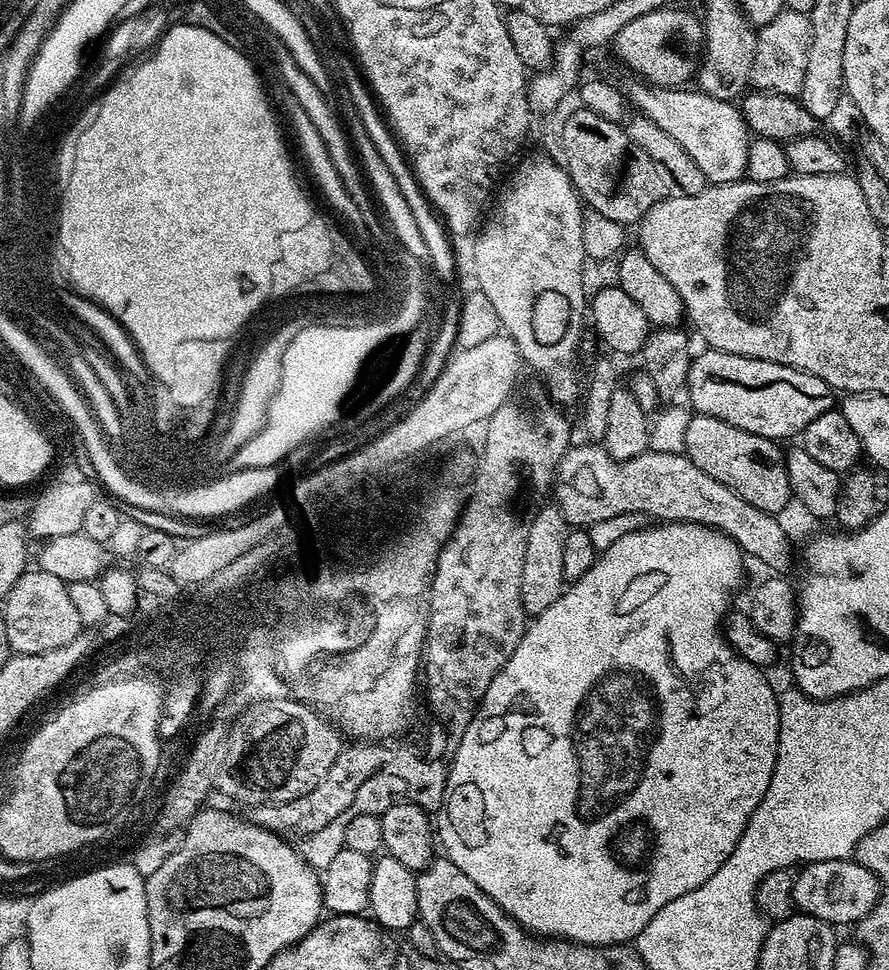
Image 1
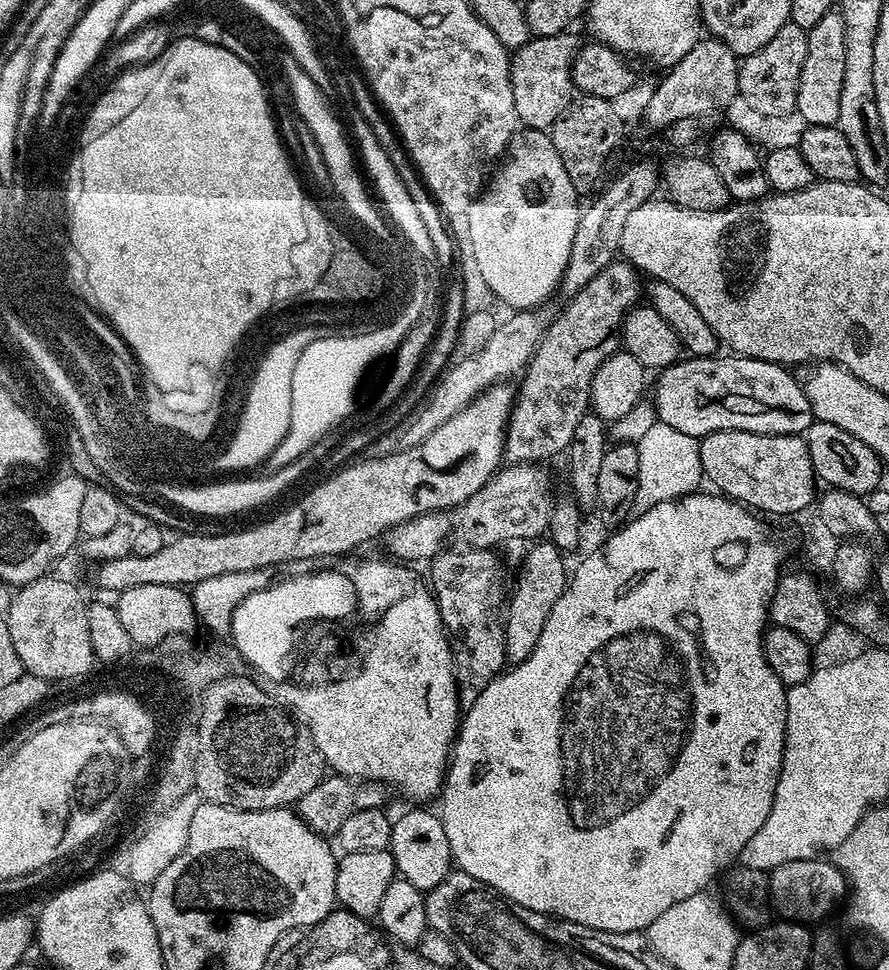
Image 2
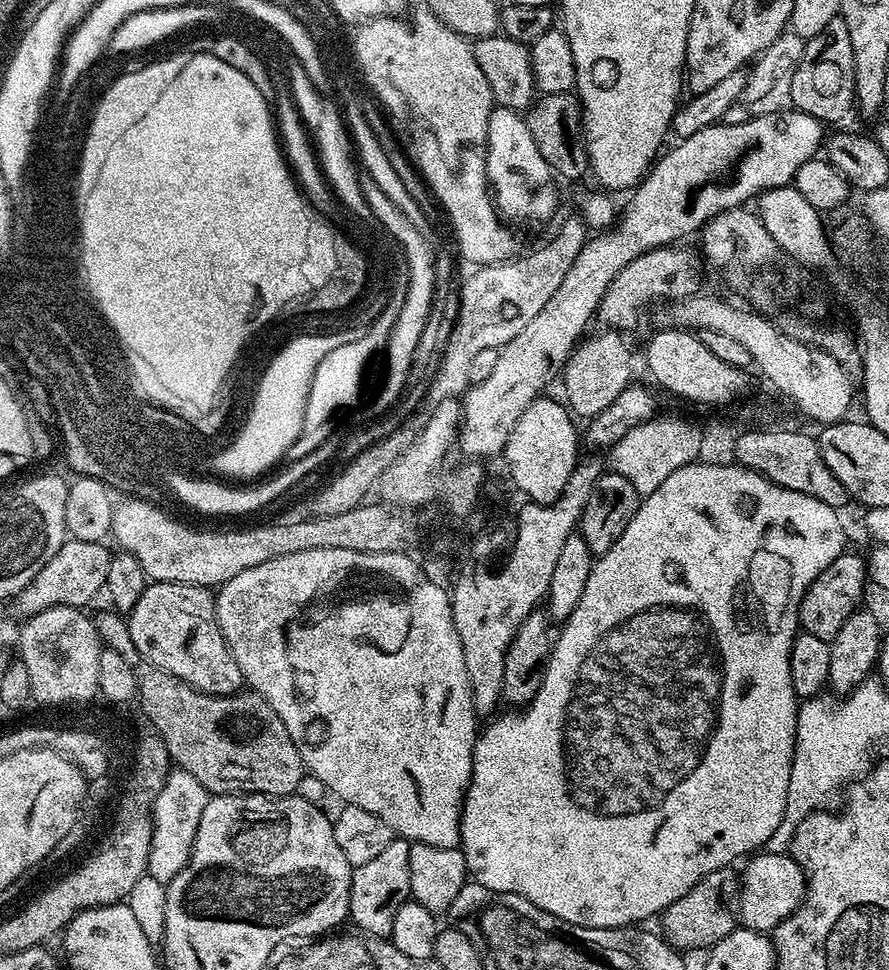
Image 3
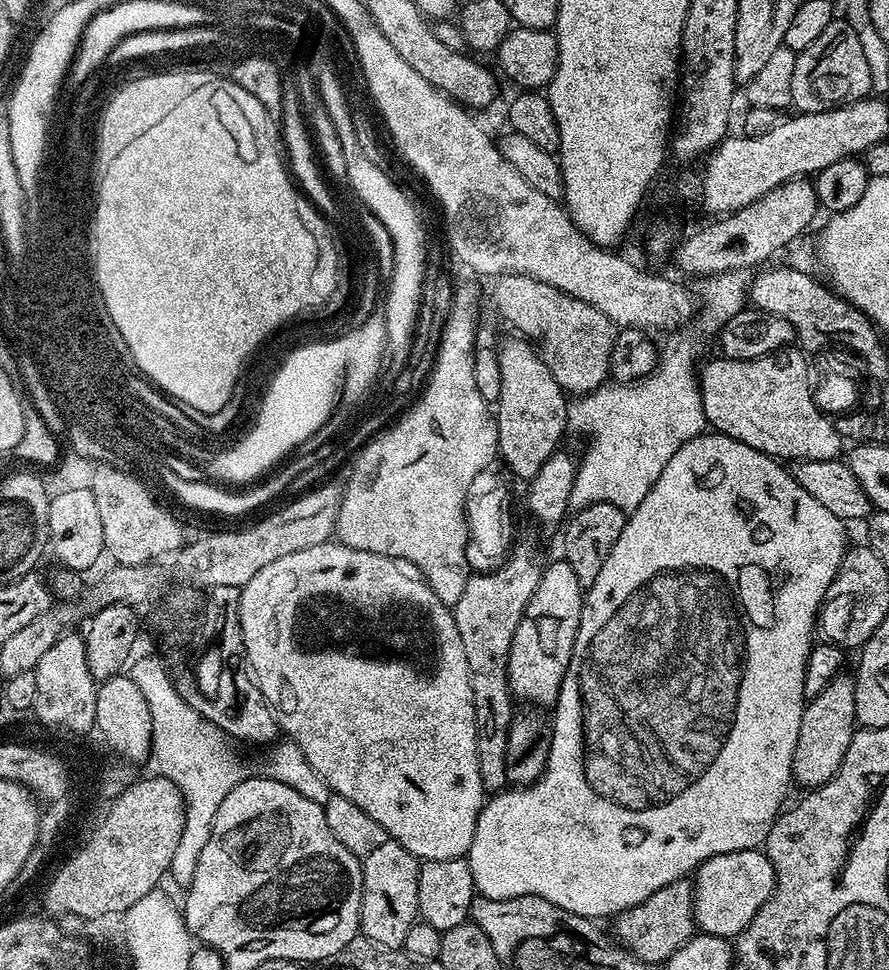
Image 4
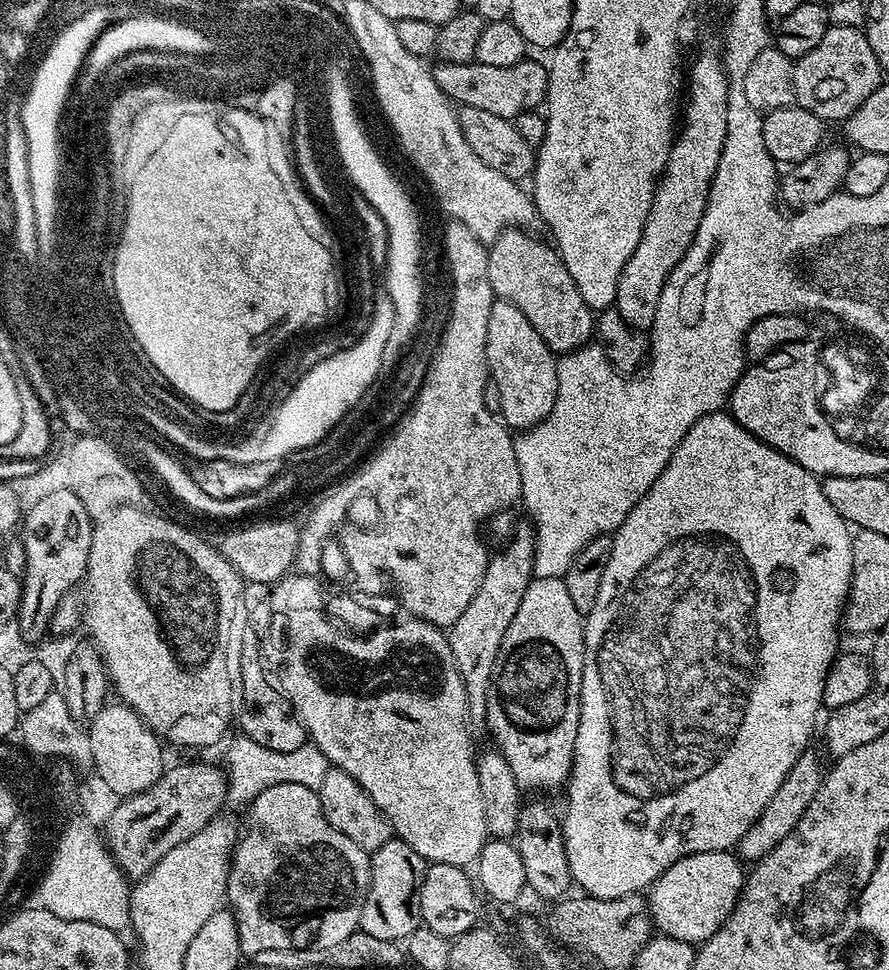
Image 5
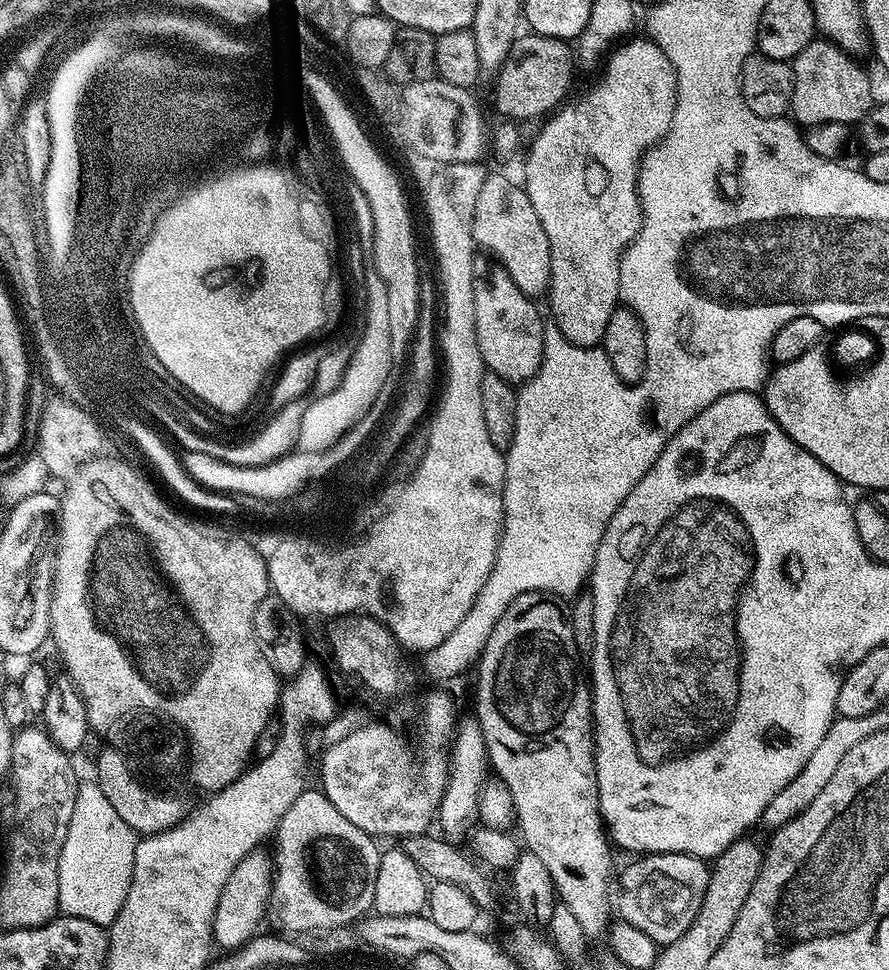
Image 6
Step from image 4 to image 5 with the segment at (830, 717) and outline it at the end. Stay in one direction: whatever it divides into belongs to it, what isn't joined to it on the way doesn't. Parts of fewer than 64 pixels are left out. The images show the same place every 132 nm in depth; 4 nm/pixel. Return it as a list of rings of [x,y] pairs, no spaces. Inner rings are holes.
[[[805,750],[798,758],[798,762],[794,762],[794,766],[790,766],[790,774],[786,774],[786,778],[782,778],[782,786],[778,786],[778,790],[774,790],[774,798],[770,798],[770,802],[766,802],[762,814],[758,814],[758,818],[750,826],[750,830],[746,830],[746,834],[742,834],[738,845],[739,859],[744,862],[748,862],[748,860],[755,862],[769,856],[774,850],[774,846],[778,846],[778,842],[782,842],[782,838],[786,838],[786,834],[790,834],[790,830],[794,830],[794,826],[798,826],[798,818],[802,818],[802,814],[806,814],[806,806],[810,806],[810,802],[814,802],[814,794],[818,794],[820,783],[824,781],[825,775],[825,765],[820,765],[819,758],[812,753],[812,750]]]

